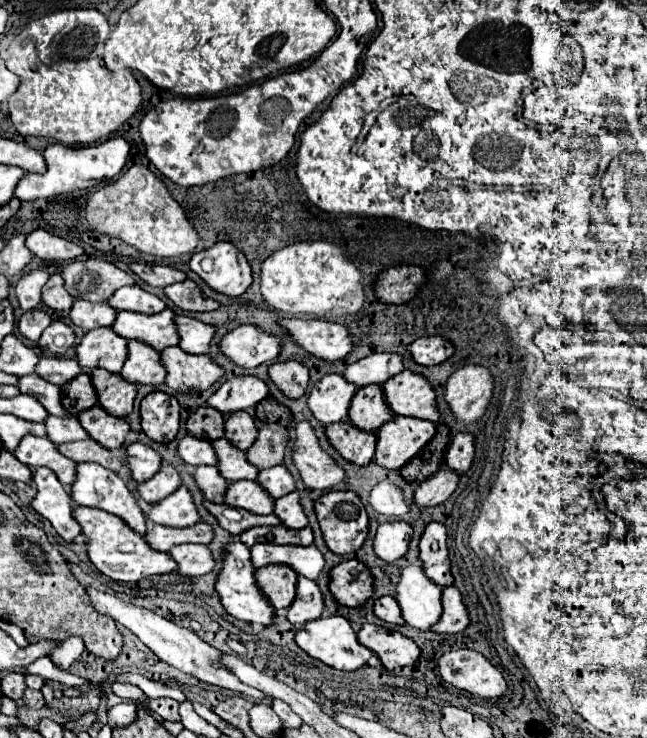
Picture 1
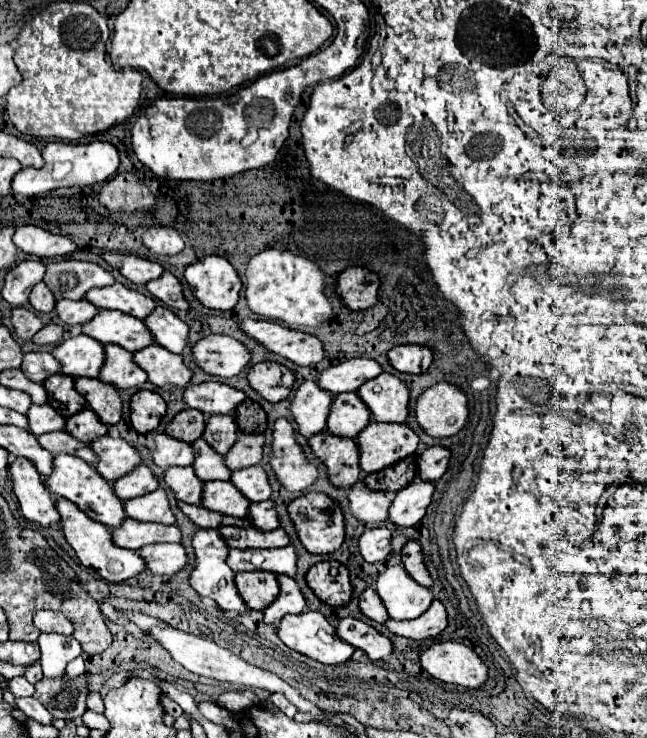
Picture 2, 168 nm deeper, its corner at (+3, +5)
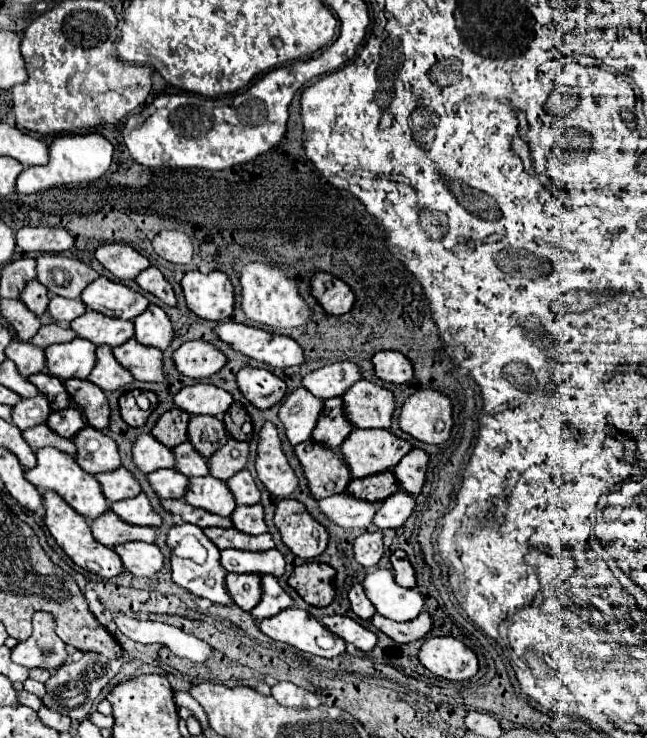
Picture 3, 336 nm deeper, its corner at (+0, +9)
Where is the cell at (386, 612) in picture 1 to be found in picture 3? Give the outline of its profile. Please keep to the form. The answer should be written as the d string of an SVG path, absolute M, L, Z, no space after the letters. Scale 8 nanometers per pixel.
M360 583L352 585L352 589L350 589L350 593L348 593L348 599L350 599L350 607L352 607L352 611L354 611L358 617L362 617L362 619L370 619L370 617L376 613L374 605L372 605L370 599L366 597L366 593L364 593L364 589L362 589Z

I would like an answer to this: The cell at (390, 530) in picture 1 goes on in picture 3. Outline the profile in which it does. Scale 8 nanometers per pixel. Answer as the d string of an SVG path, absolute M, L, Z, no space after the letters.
M366 531L354 541L354 557L364 567L374 567L384 555L384 535L382 531Z

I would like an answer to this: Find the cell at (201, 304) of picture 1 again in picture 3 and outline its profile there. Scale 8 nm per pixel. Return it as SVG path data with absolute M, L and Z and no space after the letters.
M148 267L146 271L142 271L136 277L136 283L140 285L140 289L156 295L158 299L162 299L166 305L176 305L176 295L172 285L166 281L166 277L160 273L160 269L156 267Z

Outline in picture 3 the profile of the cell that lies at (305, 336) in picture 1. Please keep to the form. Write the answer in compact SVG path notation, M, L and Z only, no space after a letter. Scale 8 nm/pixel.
M232 319L216 325L216 333L240 353L278 369L302 365L306 361L304 349L288 335L276 335L260 327L236 323Z

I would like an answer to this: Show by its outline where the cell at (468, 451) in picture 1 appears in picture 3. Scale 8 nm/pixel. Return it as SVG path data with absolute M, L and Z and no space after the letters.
M412 449L394 469L400 487L414 495L420 493L422 485L426 483L428 463L430 463L430 455L424 449Z

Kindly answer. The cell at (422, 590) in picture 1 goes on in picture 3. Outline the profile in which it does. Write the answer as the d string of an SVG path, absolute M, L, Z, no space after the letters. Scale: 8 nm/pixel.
M378 569L362 583L376 611L394 621L412 621L422 613L424 595L420 589L406 589L396 583L392 569Z

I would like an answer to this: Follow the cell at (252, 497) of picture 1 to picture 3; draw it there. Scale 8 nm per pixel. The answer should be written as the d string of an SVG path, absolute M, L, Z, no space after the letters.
M212 475L206 477L190 477L190 491L186 493L186 501L192 507L206 509L216 515L230 517L236 509L236 499L228 489L226 481L214 479Z

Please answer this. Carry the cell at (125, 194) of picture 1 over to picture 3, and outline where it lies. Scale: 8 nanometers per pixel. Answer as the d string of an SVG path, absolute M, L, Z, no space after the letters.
M160 231L152 239L152 245L154 251L170 263L182 265L182 263L190 263L192 259L192 241L182 231Z

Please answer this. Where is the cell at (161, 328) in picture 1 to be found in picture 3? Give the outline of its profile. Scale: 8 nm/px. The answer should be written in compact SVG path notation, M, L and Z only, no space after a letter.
M86 311L78 319L70 323L78 337L92 341L94 345L110 345L118 347L134 337L134 323L108 317L96 311Z

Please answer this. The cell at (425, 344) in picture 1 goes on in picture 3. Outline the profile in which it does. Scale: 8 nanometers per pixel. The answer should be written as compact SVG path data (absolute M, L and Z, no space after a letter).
M378 351L372 363L376 375L388 383L406 383L414 377L412 361L398 351Z

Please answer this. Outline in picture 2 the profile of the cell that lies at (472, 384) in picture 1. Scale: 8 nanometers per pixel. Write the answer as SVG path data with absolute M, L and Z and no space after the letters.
M437 383L419 395L415 419L429 437L451 437L467 421L467 397L449 383Z

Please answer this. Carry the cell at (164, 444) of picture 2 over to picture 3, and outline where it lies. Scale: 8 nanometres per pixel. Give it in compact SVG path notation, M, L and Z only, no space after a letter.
M140 435L138 441L134 443L132 453L134 453L134 463L146 473L152 473L164 467L174 467L176 463L174 449L166 447L164 443L158 443L154 435Z

